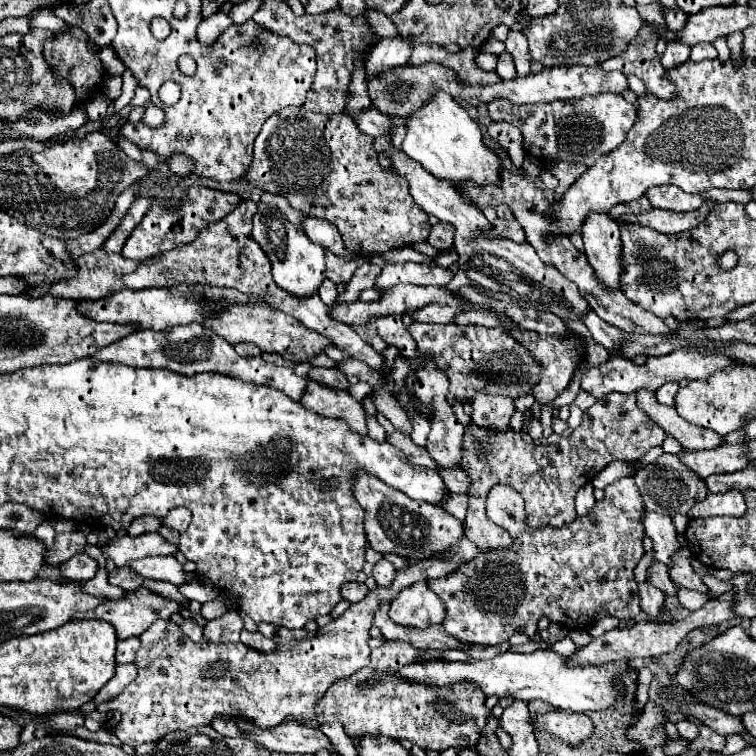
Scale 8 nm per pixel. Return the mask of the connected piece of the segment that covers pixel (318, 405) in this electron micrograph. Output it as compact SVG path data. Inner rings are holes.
M310 381L306 395L302 397L300 403L320 417L346 421L350 431L356 435L368 435L366 413L348 391L334 391L330 387L318 385L316 381Z

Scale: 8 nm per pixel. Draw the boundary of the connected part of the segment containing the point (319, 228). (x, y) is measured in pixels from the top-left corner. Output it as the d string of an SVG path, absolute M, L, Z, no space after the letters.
M304 217L302 219L302 231L306 233L306 237L334 253L338 253L340 257L356 257L350 251L344 249L342 237L338 233L338 229L334 229L334 225L330 225L330 221L326 219L316 219L316 217Z

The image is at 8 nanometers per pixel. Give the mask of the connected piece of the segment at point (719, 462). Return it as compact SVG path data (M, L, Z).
M726 445L726 449L712 451L680 451L678 459L700 479L706 479L714 473L734 473L752 465L748 461L742 461L742 453L738 453L734 445Z

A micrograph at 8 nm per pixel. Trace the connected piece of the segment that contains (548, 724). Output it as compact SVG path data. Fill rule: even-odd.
M552 711L536 719L536 727L558 735L568 745L580 745L592 733L592 721L582 713Z

